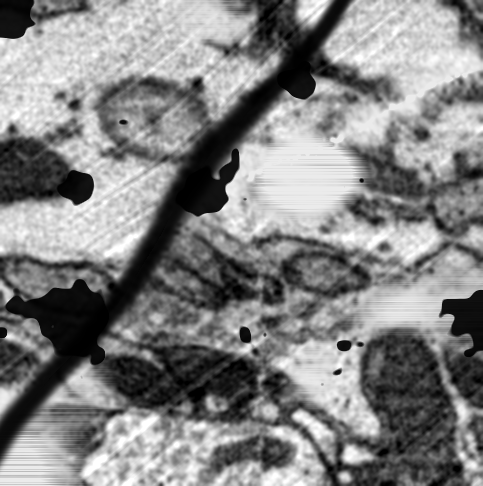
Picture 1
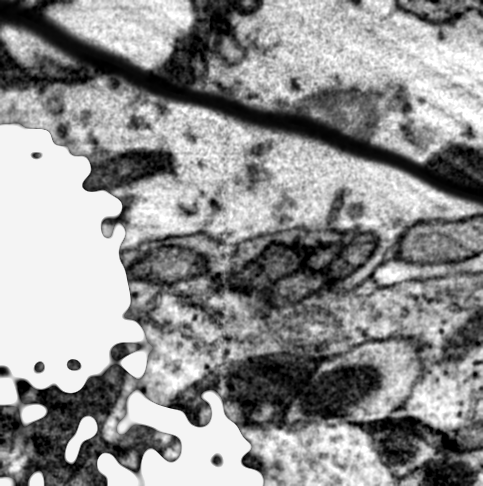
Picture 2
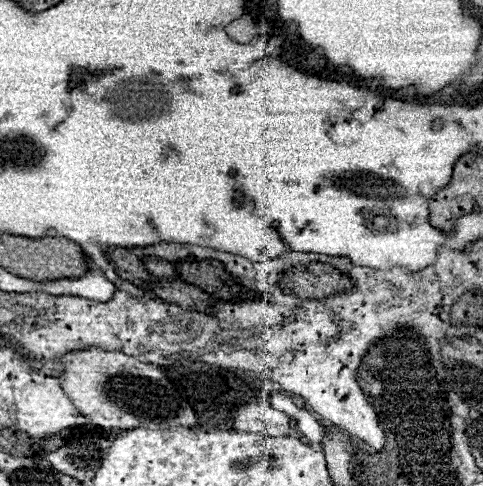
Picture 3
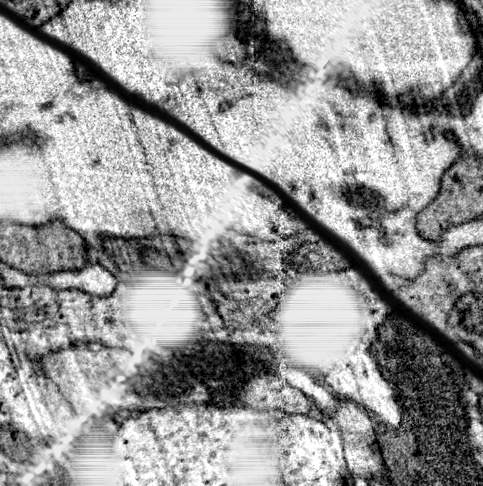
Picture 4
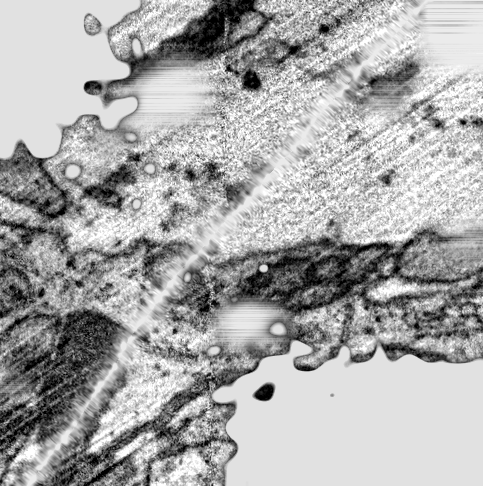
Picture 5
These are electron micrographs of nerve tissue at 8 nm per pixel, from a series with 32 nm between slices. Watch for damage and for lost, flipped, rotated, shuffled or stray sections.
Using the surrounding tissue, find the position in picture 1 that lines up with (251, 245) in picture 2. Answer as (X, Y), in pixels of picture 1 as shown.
(221, 239)

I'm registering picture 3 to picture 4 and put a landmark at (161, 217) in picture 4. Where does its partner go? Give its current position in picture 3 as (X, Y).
(157, 222)

